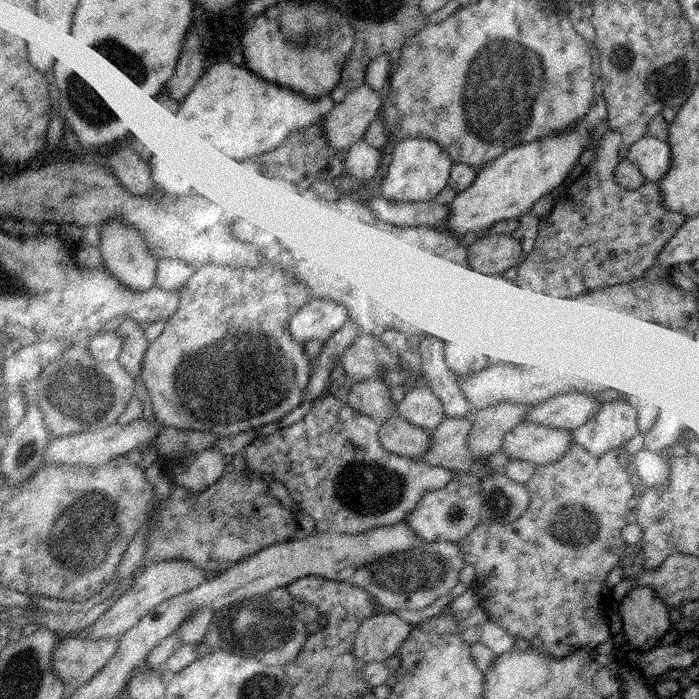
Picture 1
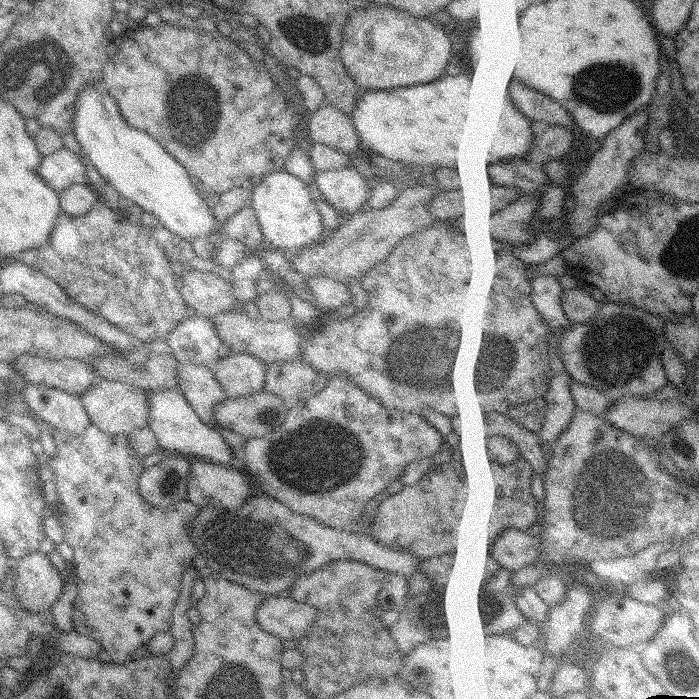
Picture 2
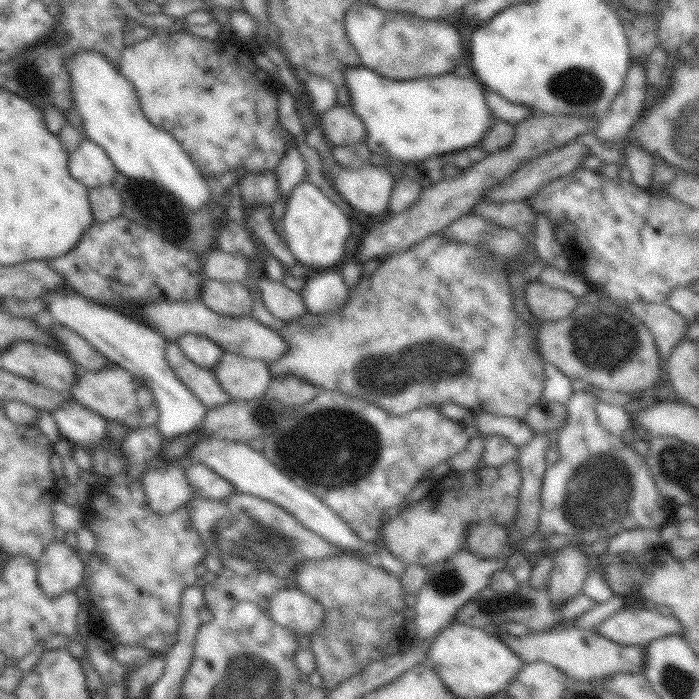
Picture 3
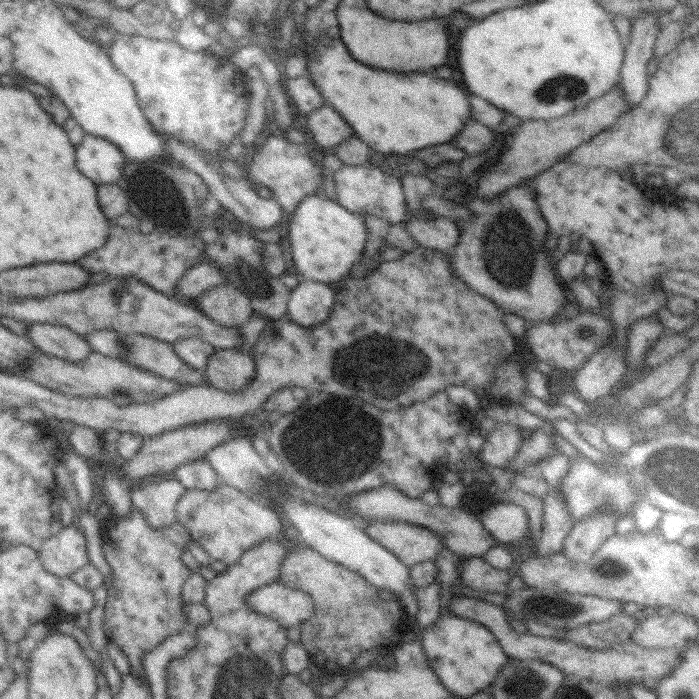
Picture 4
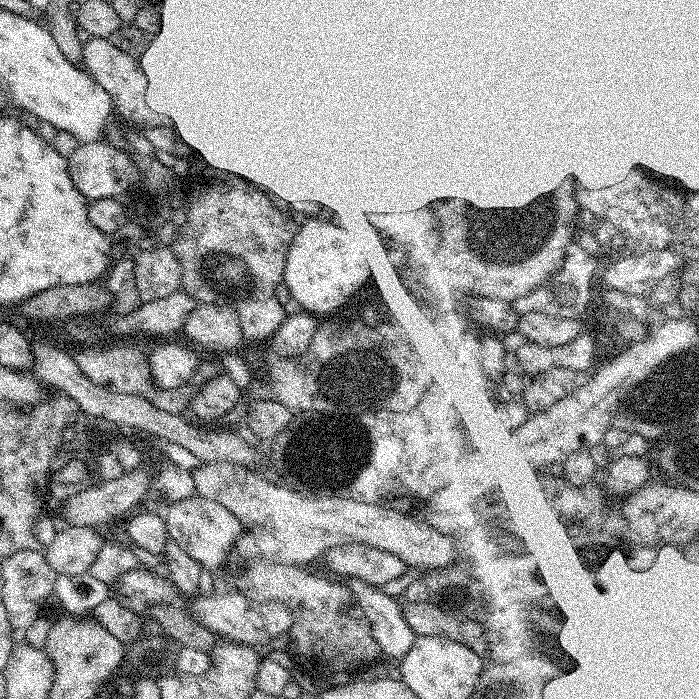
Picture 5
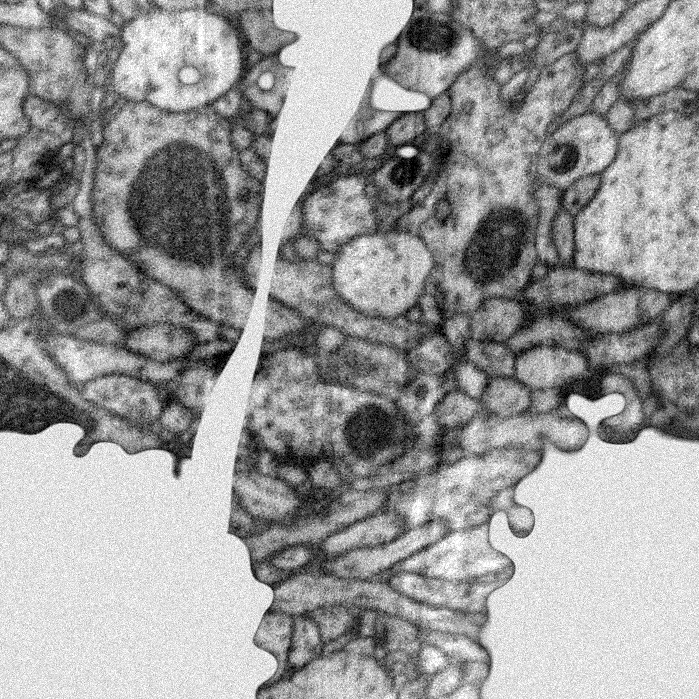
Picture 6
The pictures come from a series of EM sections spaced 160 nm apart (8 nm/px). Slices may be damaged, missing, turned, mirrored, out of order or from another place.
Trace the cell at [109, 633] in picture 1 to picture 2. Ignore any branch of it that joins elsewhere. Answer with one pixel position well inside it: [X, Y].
[513, 550]

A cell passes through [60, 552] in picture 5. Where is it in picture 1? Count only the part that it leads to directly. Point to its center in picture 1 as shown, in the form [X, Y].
[644, 617]

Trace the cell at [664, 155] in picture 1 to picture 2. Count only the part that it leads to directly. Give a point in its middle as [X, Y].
[65, 168]

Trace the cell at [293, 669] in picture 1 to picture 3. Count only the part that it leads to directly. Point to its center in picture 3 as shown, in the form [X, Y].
[364, 621]

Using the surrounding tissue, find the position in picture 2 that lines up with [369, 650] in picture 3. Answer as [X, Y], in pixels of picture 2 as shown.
[348, 649]

